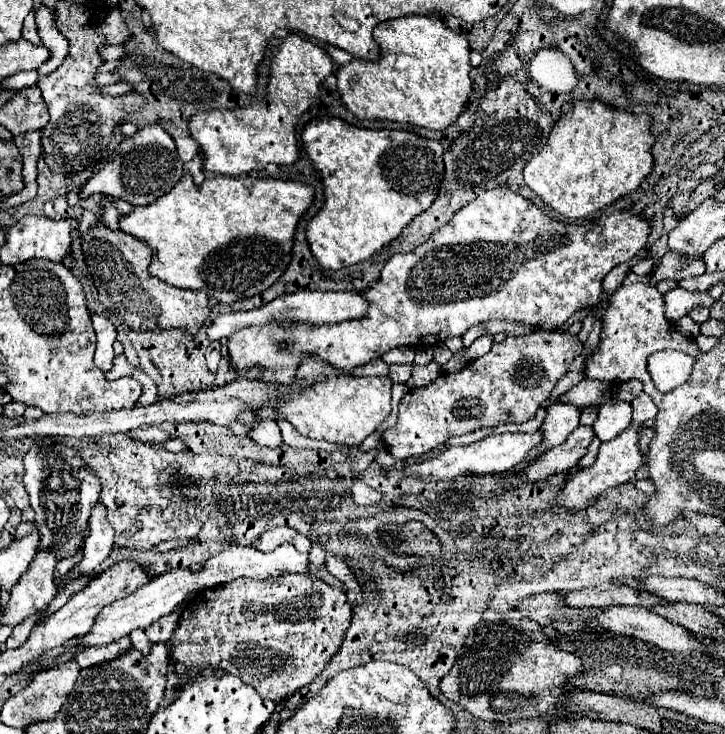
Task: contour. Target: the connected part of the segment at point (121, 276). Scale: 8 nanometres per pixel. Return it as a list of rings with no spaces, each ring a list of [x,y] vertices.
[[[94,226],[82,238],[82,250],[86,266],[96,282],[100,302],[110,310],[116,310],[132,330],[148,332],[178,328],[184,334],[194,336],[202,326],[206,326],[210,318],[208,294],[202,290],[180,290],[150,276],[148,266],[152,250],[144,240],[136,240],[136,236],[106,226]]]

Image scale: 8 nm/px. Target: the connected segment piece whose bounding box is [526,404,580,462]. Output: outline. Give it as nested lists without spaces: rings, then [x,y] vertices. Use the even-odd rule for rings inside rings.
[[[552,404],[546,412],[546,418],[542,422],[542,444],[538,444],[538,448],[532,448],[530,454],[526,456],[526,460],[534,460],[536,456],[540,456],[542,452],[560,446],[576,428],[578,428],[578,420],[580,420],[580,408],[576,406],[568,406],[568,404]]]

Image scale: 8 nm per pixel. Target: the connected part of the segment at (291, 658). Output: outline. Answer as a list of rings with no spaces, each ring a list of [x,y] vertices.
[[[288,574],[264,582],[240,578],[226,586],[202,590],[186,604],[176,630],[168,640],[168,660],[170,664],[182,664],[184,672],[190,676],[202,674],[208,666],[212,670],[224,670],[256,688],[262,698],[282,702],[286,696],[310,684],[340,650],[352,620],[352,606],[346,592],[320,578],[302,574]]]

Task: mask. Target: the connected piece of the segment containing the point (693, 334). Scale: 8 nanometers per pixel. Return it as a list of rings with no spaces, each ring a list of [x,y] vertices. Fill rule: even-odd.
[[[688,315],[676,323],[677,330],[687,338],[695,339],[700,334],[700,325],[695,323]]]

